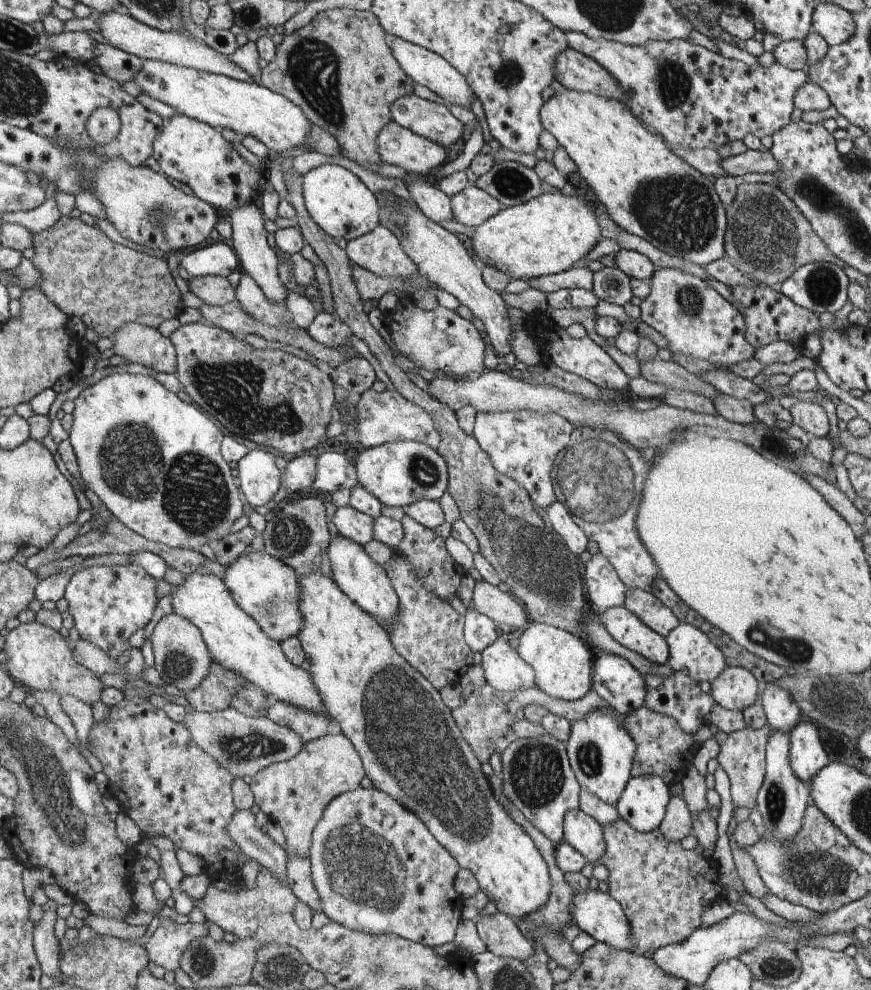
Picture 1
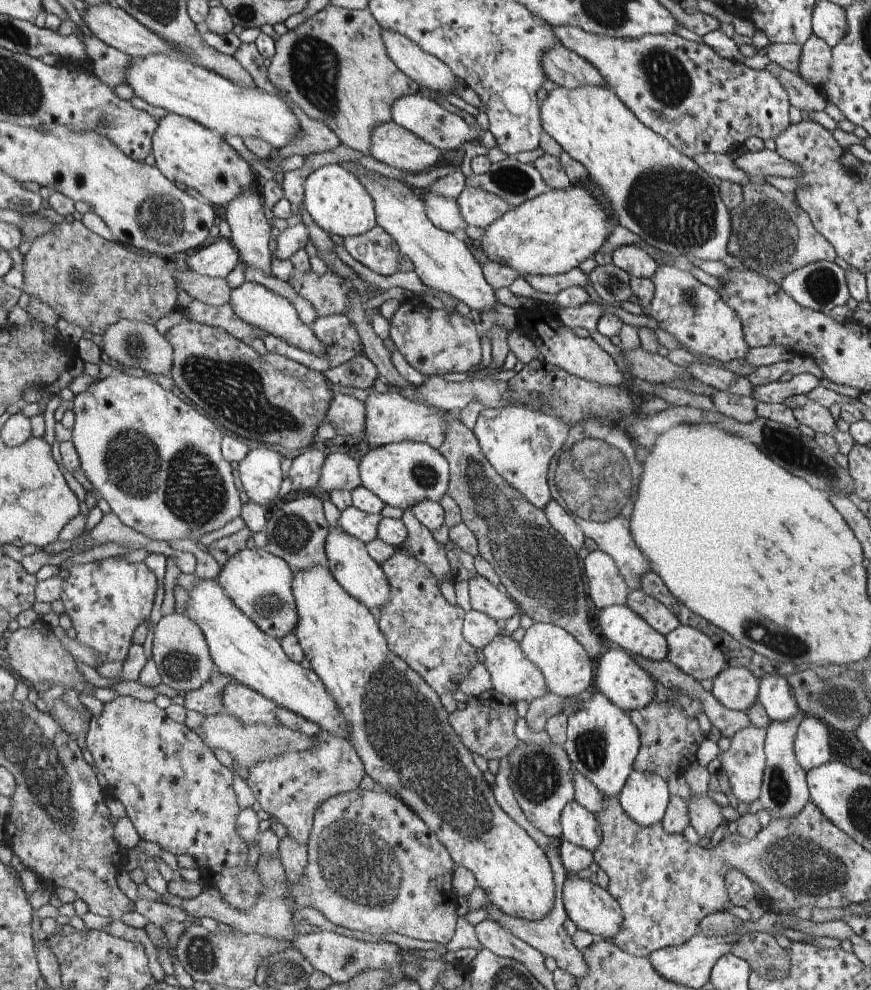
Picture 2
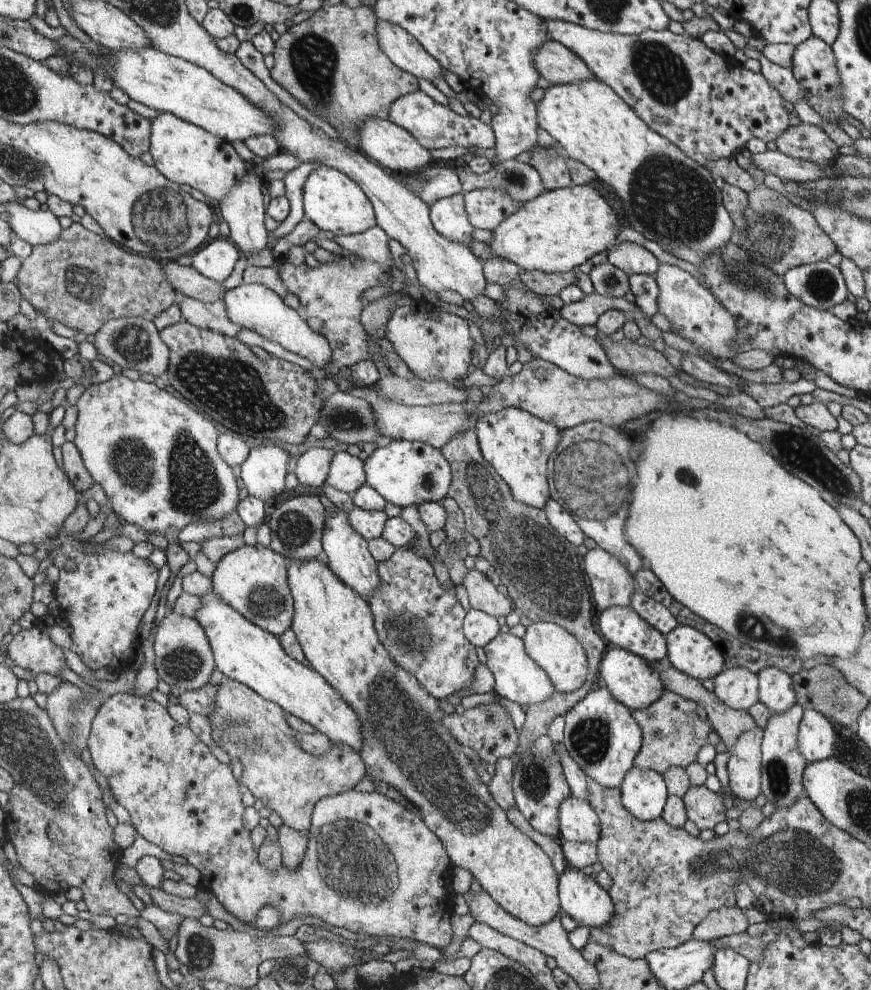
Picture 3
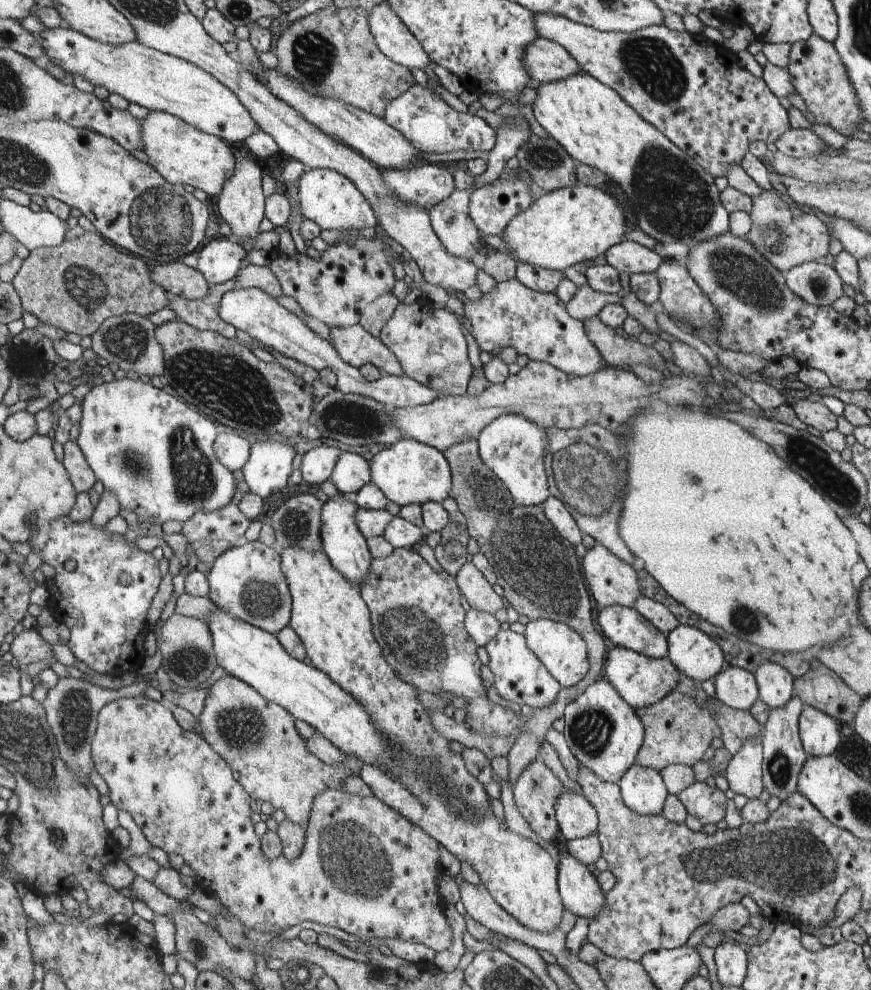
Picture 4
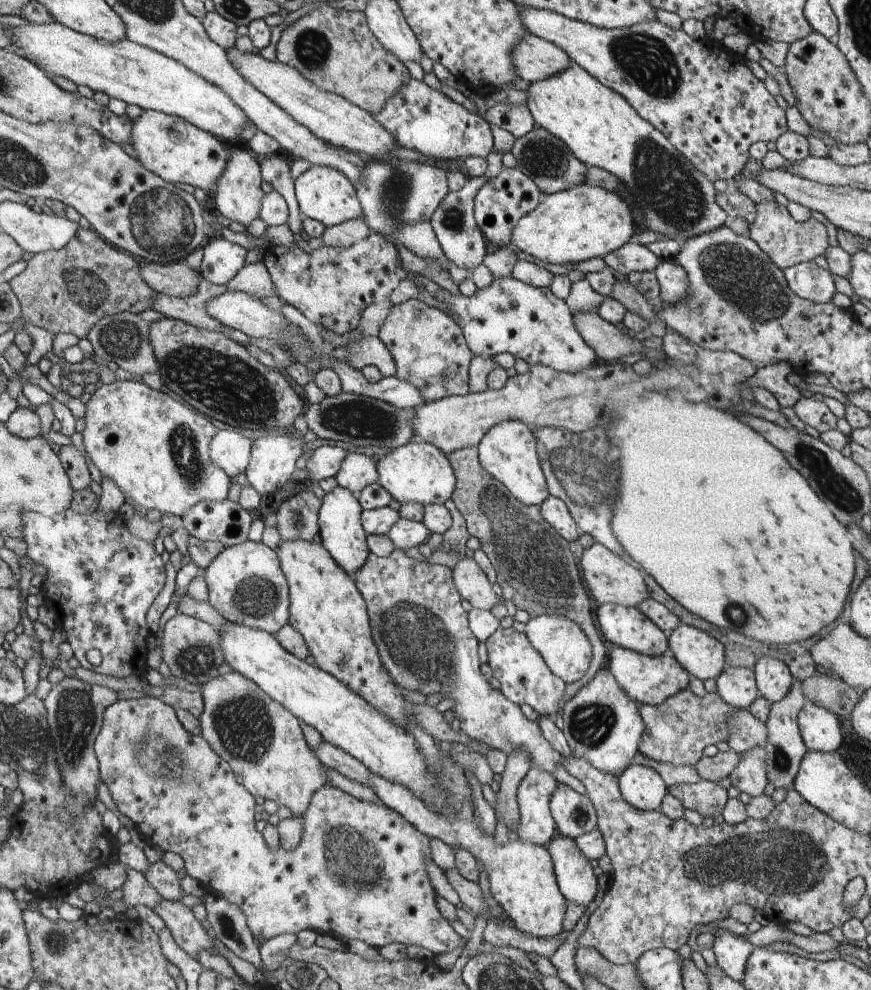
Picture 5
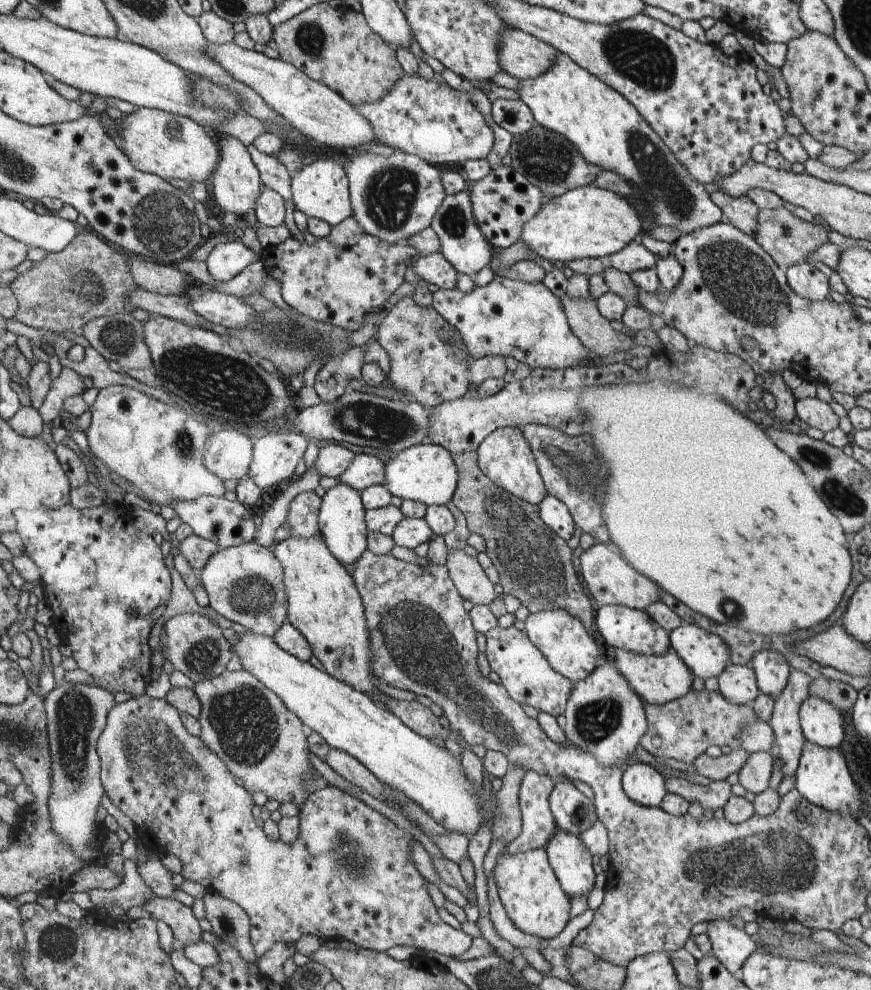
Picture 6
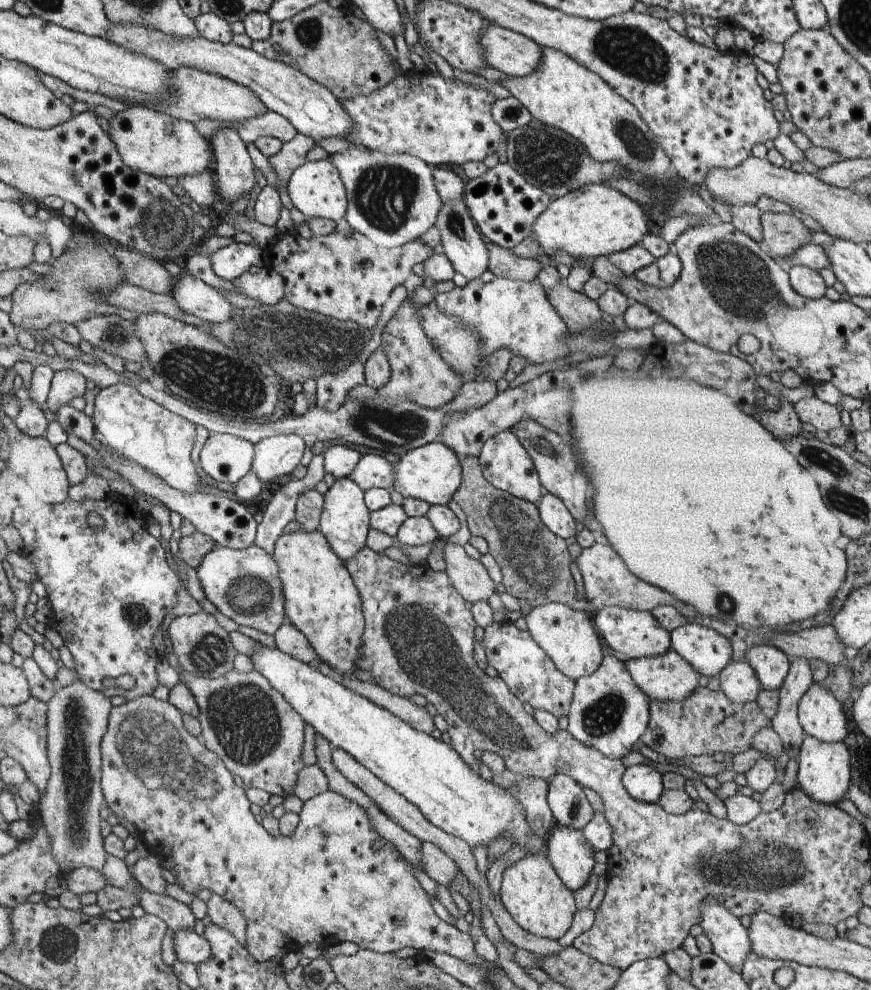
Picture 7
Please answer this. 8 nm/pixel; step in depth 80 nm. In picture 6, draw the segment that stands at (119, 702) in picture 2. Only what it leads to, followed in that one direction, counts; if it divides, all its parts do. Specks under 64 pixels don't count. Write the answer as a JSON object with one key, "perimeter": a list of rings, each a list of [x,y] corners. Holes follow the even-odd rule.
{"perimeter":[[[145,694],[133,696],[123,703],[115,703],[108,711],[106,726],[97,742],[97,753],[101,760],[103,789],[110,802],[113,802],[114,806],[118,806],[134,822],[137,829],[136,837],[142,840],[145,845],[155,849],[161,856],[167,854],[176,855],[176,858],[179,858],[180,862],[182,862],[181,874],[185,880],[202,884],[208,891],[221,894],[228,900],[239,904],[242,910],[246,912],[251,922],[250,940],[257,960],[266,955],[275,944],[290,942],[295,944],[298,938],[302,936],[302,922],[304,922],[304,934],[310,932],[310,928],[312,928],[312,934],[318,932],[319,938],[344,938],[344,941],[353,942],[358,948],[372,949],[378,952],[385,952],[392,946],[405,944],[406,946],[414,946],[423,954],[432,951],[439,955],[460,958],[470,948],[473,938],[462,929],[450,928],[438,916],[436,906],[432,904],[432,900],[430,900],[430,896],[426,892],[426,879],[422,878],[422,874],[418,874],[419,869],[415,867],[411,860],[411,844],[416,841],[415,838],[408,832],[398,828],[394,822],[384,817],[380,812],[366,805],[358,797],[330,784],[310,793],[299,810],[297,839],[293,843],[284,843],[282,840],[272,841],[264,832],[264,824],[256,824],[256,812],[252,812],[252,808],[256,808],[256,796],[252,796],[252,793],[244,788],[244,783],[236,778],[236,775],[227,768],[227,765],[219,756],[216,756],[216,753],[213,753],[207,747],[207,744],[204,744],[199,734],[192,736],[187,731],[179,709],[164,699],[158,700],[156,696],[147,696]]]}

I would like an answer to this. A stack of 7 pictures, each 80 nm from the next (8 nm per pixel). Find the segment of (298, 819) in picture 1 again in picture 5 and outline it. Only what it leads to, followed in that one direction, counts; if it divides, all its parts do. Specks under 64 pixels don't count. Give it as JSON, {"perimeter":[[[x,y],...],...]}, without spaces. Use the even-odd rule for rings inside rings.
{"perimeter":[[[240,672],[218,675],[200,687],[203,714],[199,716],[201,735],[240,776],[253,797],[262,796],[287,806],[294,817],[302,818],[312,795],[326,783],[328,768],[308,750],[298,717],[268,696],[253,680]]]}

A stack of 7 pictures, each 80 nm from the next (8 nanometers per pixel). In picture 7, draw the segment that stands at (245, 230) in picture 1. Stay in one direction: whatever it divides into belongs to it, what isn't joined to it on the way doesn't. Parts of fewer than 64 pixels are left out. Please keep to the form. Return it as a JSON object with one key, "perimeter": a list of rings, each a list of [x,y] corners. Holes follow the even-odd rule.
{"perimeter":[[[222,128],[211,136],[211,141],[215,150],[214,168],[220,196],[231,205],[236,202],[236,198],[248,194],[254,188],[255,164],[236,129]]]}

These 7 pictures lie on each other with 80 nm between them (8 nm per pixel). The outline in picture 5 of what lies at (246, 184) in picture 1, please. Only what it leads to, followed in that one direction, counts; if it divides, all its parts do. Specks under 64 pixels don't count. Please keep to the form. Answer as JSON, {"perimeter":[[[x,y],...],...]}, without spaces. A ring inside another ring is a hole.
{"perimeter":[[[143,110],[132,122],[131,146],[137,159],[148,170],[169,183],[185,182],[195,188],[212,191],[212,184],[220,180],[230,160],[228,150],[220,144],[220,140],[191,122],[162,111]]]}

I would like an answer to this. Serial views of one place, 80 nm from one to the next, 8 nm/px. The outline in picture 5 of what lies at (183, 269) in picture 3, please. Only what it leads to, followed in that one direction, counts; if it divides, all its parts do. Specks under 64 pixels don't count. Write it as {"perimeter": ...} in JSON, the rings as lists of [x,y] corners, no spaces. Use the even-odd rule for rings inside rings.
{"perimeter":[[[142,261],[142,264],[142,278],[156,294],[186,298],[198,291],[202,282],[201,274],[185,261],[174,261],[166,265]]]}

